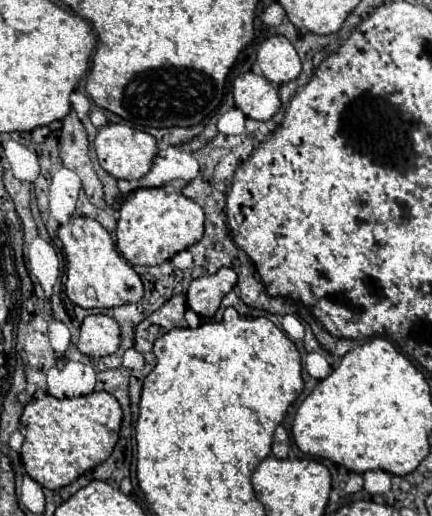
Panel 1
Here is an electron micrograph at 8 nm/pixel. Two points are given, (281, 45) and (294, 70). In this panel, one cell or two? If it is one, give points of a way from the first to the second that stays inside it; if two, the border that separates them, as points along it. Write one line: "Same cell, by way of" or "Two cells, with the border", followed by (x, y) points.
Same cell, by way of (288, 66)

